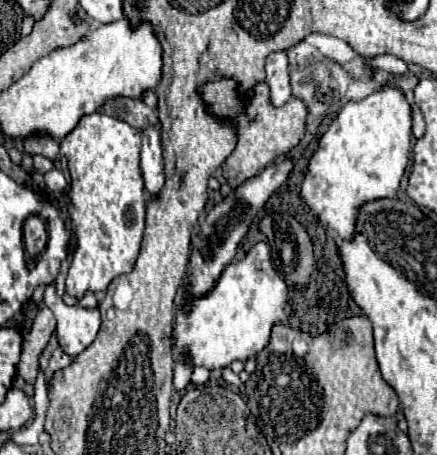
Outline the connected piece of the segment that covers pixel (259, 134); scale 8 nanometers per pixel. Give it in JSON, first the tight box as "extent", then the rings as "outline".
{"extent":[198,76,308,190],"outline":[[[216,76],[214,80],[208,80],[198,88],[198,94],[206,110],[214,118],[222,120],[222,116],[226,116],[234,124],[238,142],[234,152],[226,158],[222,166],[222,174],[232,190],[244,184],[248,178],[256,176],[260,170],[264,170],[276,156],[288,154],[304,136],[306,114],[308,114],[304,102],[296,98],[292,98],[280,108],[270,106],[270,90],[266,90],[266,82],[254,84],[250,96],[244,96],[238,88],[240,86],[234,78],[222,78],[222,76]]]}

